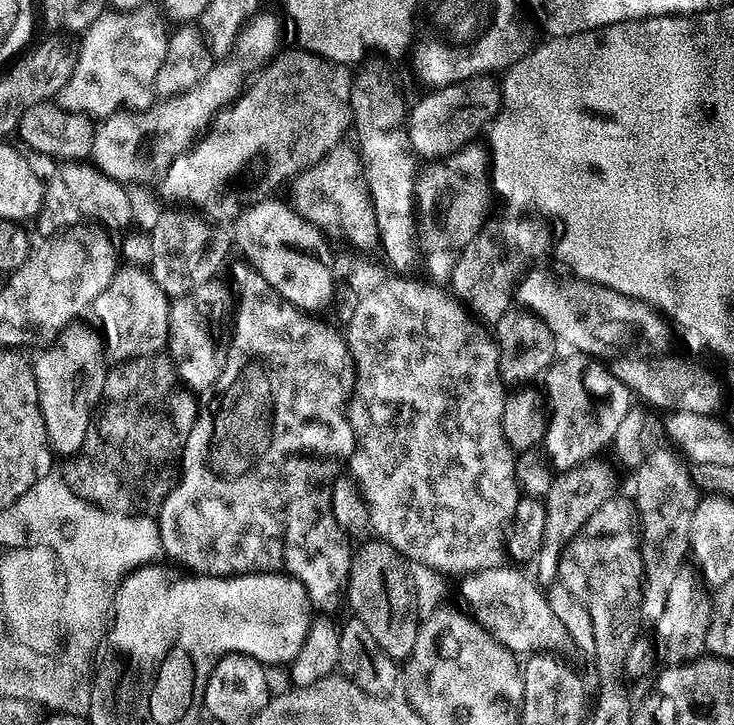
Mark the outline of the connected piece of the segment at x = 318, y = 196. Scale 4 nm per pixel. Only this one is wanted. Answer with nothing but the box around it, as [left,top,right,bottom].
[290,144,380,252]

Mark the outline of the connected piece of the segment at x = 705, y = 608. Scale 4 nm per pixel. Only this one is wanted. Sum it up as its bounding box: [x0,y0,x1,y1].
[654,570,712,665]

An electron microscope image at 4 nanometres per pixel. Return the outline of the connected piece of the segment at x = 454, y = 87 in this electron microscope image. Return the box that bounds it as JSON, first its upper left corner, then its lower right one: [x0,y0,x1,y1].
[406,77,501,160]

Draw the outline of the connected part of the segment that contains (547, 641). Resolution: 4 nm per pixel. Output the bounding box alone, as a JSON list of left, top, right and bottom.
[462,566,577,658]

